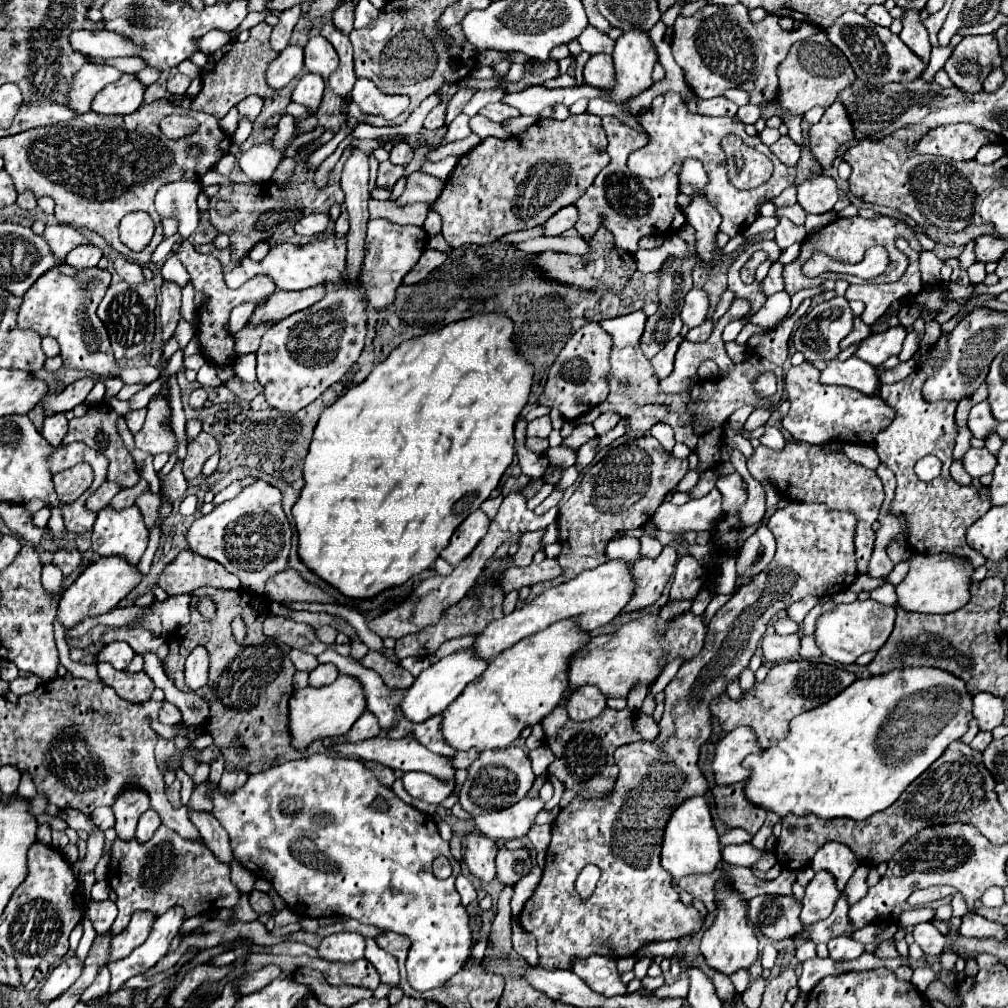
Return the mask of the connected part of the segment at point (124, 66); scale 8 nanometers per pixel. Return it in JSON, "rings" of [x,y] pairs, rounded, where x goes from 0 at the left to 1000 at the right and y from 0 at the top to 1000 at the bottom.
{"rings":[[[132,56],[132,58],[110,58],[110,60],[100,60],[100,58],[94,58],[90,62],[104,62],[108,65],[114,65],[116,69],[120,71],[128,71],[128,73],[136,73],[140,71],[142,67],[146,67],[146,63],[142,62],[142,58],[138,56]]]}

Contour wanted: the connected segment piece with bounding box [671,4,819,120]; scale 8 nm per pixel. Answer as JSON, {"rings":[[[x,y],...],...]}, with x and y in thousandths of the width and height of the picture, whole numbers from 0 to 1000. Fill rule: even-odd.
{"rings":[[[703,4],[691,10],[688,16],[674,16],[668,25],[668,58],[678,67],[682,83],[689,91],[717,91],[723,87],[735,87],[745,93],[745,103],[757,107],[755,117],[773,115],[771,97],[771,67],[781,58],[785,46],[809,34],[813,28],[797,22],[791,30],[777,30],[773,16],[763,14],[757,22],[747,24],[737,4],[711,6]]]}

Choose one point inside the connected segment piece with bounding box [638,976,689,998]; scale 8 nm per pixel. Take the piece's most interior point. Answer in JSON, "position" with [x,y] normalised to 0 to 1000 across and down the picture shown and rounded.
{"position":[674,981]}

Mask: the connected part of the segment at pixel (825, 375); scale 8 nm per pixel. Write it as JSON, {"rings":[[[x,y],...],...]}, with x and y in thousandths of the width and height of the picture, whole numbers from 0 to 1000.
{"rings":[[[844,353],[838,359],[826,357],[816,369],[814,369],[814,379],[818,381],[830,381],[830,383],[842,383],[848,385],[860,393],[870,391],[874,377],[872,377],[872,367],[864,363],[858,357],[852,357]]]}

